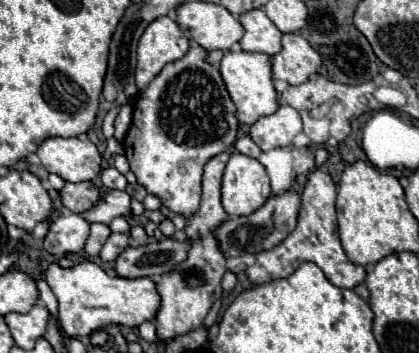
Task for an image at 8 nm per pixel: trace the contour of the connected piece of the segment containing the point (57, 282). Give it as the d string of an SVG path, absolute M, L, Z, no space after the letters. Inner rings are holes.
M83 261L69 269L51 263L45 271L45 279L57 297L59 323L67 337L85 337L107 325L139 327L143 321L153 321L153 313L157 313L159 297L155 283L149 277L111 277L97 263Z

